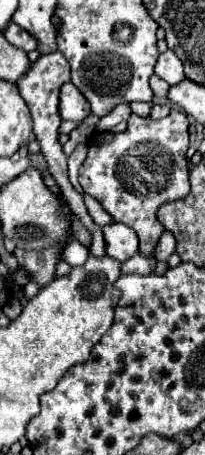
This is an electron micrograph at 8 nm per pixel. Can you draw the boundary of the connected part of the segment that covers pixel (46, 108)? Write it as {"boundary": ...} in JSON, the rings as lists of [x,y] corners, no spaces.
{"boundary":[[[52,51],[52,53],[44,53],[40,55],[40,59],[36,63],[32,63],[28,75],[24,75],[24,79],[20,79],[18,83],[18,89],[20,89],[20,95],[22,99],[26,101],[30,113],[32,113],[32,119],[34,119],[34,133],[36,133],[36,141],[40,143],[42,147],[42,155],[46,159],[46,167],[50,171],[50,175],[56,179],[68,207],[72,209],[72,213],[78,217],[78,221],[92,231],[92,245],[90,245],[90,255],[94,257],[104,257],[104,239],[102,239],[102,229],[92,221],[92,217],[88,215],[86,207],[84,207],[84,199],[82,195],[72,187],[70,179],[68,179],[68,163],[66,163],[66,155],[62,151],[62,145],[58,143],[58,127],[62,123],[60,119],[60,113],[58,113],[58,95],[60,95],[60,87],[70,81],[70,65],[64,55],[60,51]]]}

